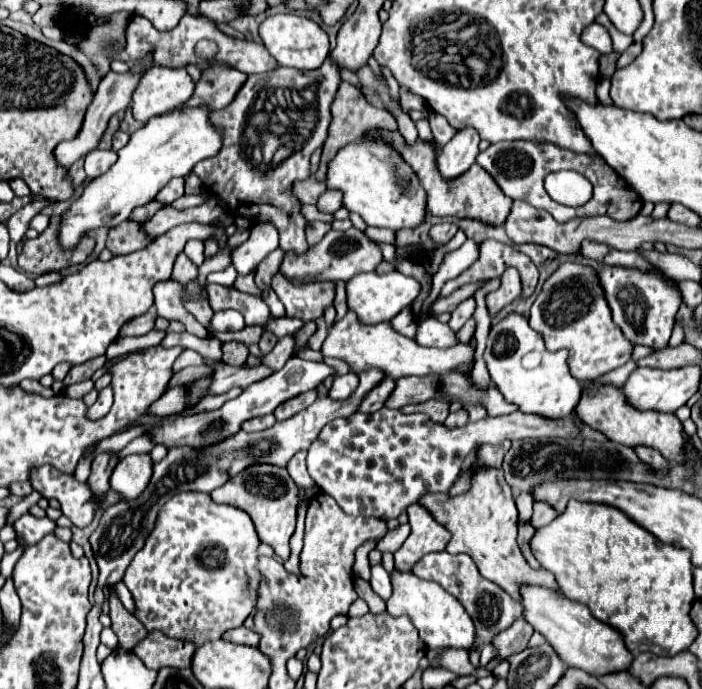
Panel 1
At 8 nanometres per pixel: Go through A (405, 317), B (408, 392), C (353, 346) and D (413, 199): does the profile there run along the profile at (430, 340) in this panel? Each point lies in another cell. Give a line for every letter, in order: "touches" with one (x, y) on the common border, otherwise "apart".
A: touches (416, 329)
B: apart
C: touches (434, 347)
D: apart

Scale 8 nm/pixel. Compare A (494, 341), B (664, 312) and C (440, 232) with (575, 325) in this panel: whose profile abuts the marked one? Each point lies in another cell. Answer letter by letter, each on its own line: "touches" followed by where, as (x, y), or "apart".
A: touches (554, 351)
B: touches (610, 311)
C: apart

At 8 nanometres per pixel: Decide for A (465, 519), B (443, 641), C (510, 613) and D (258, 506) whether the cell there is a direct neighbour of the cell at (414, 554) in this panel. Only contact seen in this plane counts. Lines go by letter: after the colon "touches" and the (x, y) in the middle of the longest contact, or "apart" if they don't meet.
A: touches (437, 522)
B: touches (402, 571)
C: touches (426, 555)
D: apart

